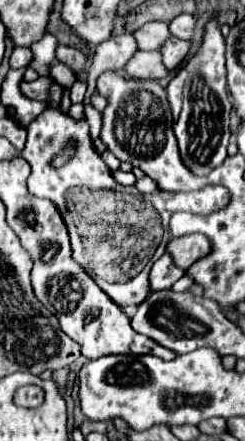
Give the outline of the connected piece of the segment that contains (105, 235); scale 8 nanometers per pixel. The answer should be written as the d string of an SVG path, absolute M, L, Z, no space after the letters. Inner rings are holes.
M53 82L53 94L47 108L27 126L27 144L21 154L31 164L31 176L27 180L29 192L57 204L69 228L73 258L93 276L97 286L101 286L101 290L105 290L107 296L121 308L139 306L141 300L151 294L147 280L149 268L166 252L172 238L167 237L172 214L188 211L207 216L209 212L223 210L229 204L229 192L225 186L205 186L195 192L171 194L158 190L153 193L154 196L143 196L135 188L131 190L131 186L107 182L111 172L91 144L87 122L65 116L59 110L61 96L63 88ZM65 146L73 146L75 154L57 168L53 166L53 158Z

